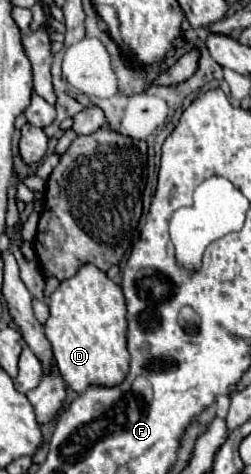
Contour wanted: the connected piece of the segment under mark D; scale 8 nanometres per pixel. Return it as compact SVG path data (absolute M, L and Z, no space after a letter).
M94 265L82 267L74 277L60 283L48 299L50 317L44 323L46 337L52 343L58 371L68 387L82 395L88 387L116 387L130 367L126 349L126 303L122 289Z

